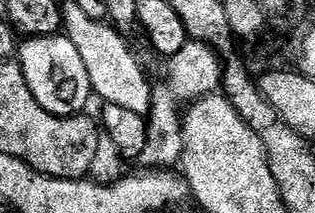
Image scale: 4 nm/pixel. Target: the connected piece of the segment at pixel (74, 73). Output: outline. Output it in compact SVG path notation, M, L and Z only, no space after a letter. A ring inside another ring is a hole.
M66 35L52 37L33 37L22 42L19 58L23 64L23 74L29 83L29 91L33 91L33 99L41 103L45 111L58 117L73 117L84 112L87 100L92 100L89 75L85 71L85 63L81 63L81 55L77 55L77 47Z

